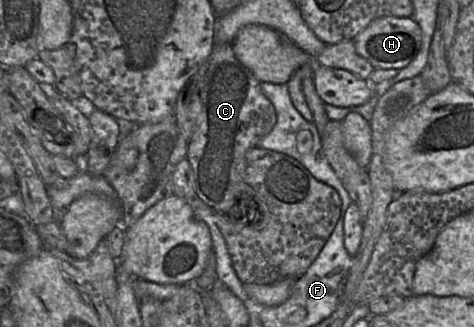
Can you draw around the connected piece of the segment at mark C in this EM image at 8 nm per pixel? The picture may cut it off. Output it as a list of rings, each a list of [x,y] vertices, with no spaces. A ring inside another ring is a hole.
[[[215,43],[200,68],[198,95],[201,109],[186,154],[193,171],[195,197],[224,216],[224,211],[229,210],[236,199],[249,196],[257,204],[261,219],[252,228],[262,230],[271,215],[256,191],[243,182],[243,157],[249,149],[258,147],[259,141],[272,130],[276,122],[275,109],[264,95],[261,82],[236,58],[229,43]]]

